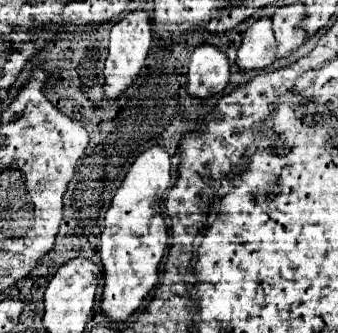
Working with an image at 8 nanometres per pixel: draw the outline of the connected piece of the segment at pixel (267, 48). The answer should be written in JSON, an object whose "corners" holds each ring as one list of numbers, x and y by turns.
{"corners":[[261,17,243,35,237,65,241,69,267,69,275,61,275,51,277,41,271,29,271,17]]}

